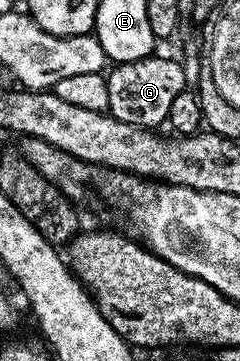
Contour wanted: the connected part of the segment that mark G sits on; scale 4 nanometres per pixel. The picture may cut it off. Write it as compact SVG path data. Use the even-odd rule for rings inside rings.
M155 54L131 64L120 64L109 69L106 76L108 86L108 112L120 122L135 124L138 128L157 129L170 119L172 102L176 94L187 91L184 70L177 59Z

